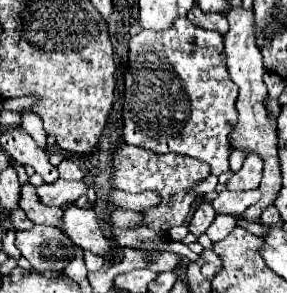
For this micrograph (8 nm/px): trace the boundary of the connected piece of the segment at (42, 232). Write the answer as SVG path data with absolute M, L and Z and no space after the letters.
M34 225L30 231L18 231L16 247L32 263L32 267L40 271L62 271L74 257L74 243L58 227Z

